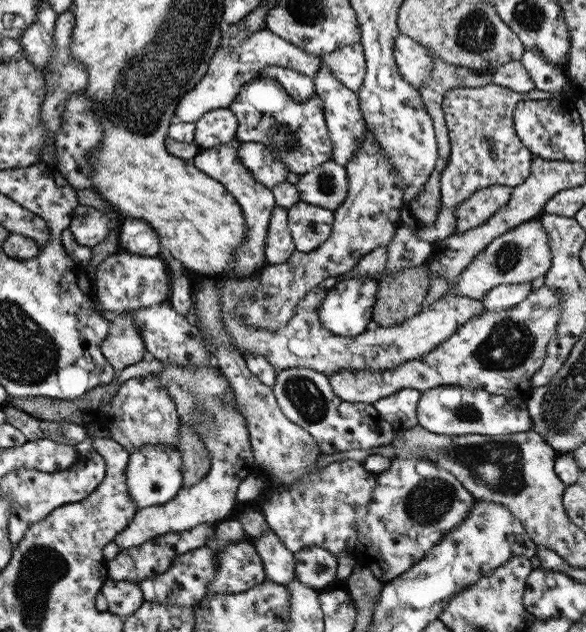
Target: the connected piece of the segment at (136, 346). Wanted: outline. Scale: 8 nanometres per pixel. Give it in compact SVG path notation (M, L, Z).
M119 317L110 323L110 333L103 345L102 353L108 358L115 371L143 360L146 351L142 334L136 330L130 317Z

